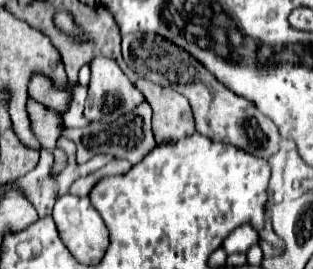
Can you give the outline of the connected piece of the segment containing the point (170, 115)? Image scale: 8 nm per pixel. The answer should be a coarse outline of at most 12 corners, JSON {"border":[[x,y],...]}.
{"border":[[122,70],[152,106],[156,144],[194,132],[182,94]]}

